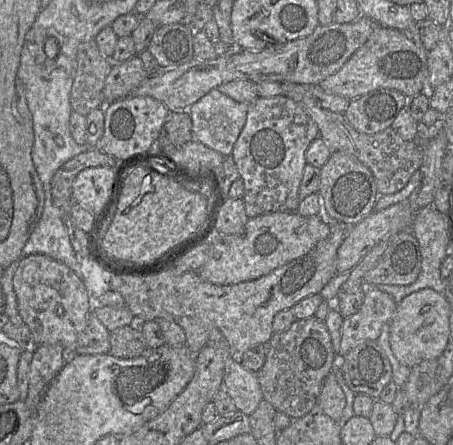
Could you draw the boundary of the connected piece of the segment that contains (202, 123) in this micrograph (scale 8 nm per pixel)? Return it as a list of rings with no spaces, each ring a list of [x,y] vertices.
[[[217,88],[210,90],[188,109],[192,119],[193,140],[224,155],[232,154],[234,144],[244,127],[249,104],[239,103]]]

